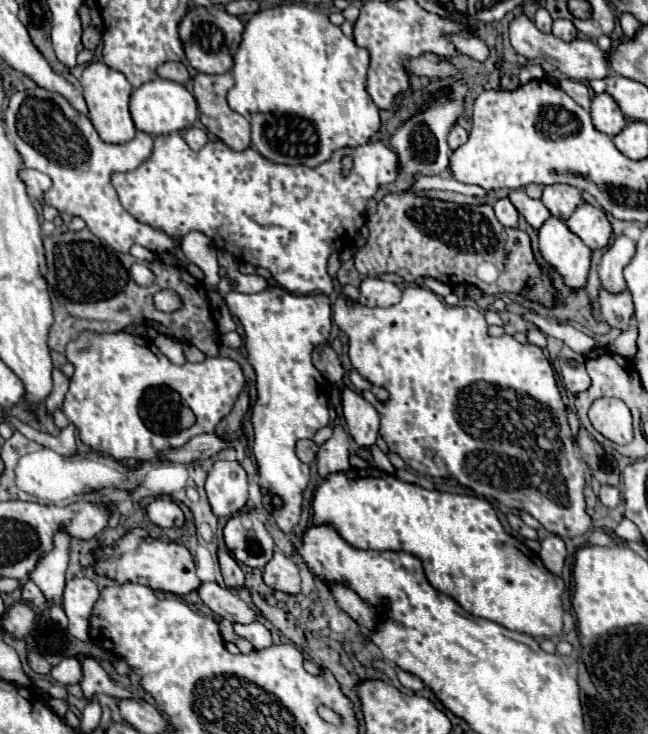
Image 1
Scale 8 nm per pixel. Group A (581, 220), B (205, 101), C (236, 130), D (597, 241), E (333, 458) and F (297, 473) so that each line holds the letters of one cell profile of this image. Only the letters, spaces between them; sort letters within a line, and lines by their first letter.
A D
B C
E
F

